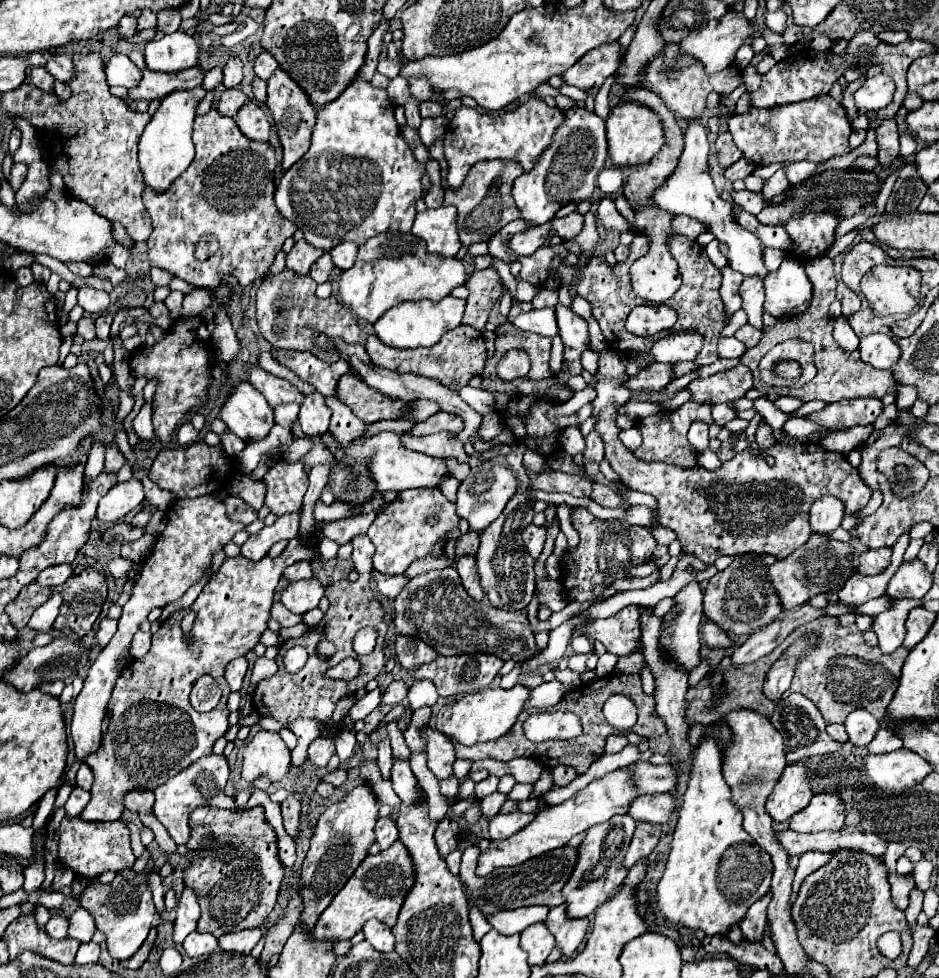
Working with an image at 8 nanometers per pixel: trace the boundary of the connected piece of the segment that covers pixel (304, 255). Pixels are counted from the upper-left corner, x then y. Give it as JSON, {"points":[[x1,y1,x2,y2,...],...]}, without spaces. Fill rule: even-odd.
{"points":[[298,240,294,248,286,254,286,268,292,270,294,274,306,276,310,272,310,266,322,256,324,252,310,246,306,240]]}

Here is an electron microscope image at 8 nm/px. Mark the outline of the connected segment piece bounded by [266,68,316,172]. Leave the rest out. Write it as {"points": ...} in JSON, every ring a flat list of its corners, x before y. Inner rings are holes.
{"points":[[278,68,274,72,274,76,268,80,268,100,266,100,266,106,272,112,272,118,276,122,276,130,278,130,278,136,280,136,282,150,284,150,282,170,286,172,310,148,310,136,312,136,314,120,316,120,316,110,312,108,312,104,308,104,308,96,304,96,304,90,300,86,296,86,296,82,290,80,290,76,286,72,282,72,282,68]]}

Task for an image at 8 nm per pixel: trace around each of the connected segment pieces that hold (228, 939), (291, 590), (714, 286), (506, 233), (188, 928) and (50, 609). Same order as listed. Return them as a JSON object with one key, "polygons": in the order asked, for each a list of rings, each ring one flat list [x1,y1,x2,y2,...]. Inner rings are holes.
{"polygons":[[[250,928,250,930,240,930,234,934,224,934,218,938,218,946,228,952,240,952,240,954,250,954,256,942,262,938,260,928]],[[318,578,290,582,282,594,282,604,292,614,300,614,300,616,316,608,318,602,320,602,320,580]],[[674,236,670,240,670,250,672,250,672,256,678,262,678,268,680,268,680,274,682,274,680,290,666,302,678,314,678,320,676,320,676,324,674,324,674,328,670,332,698,330,700,334,704,334,704,348,700,350,696,362,700,366,712,364,712,362,718,360,716,344,720,340,720,330,726,326,724,306,722,306,720,294,718,294,720,284,722,284,722,274,710,262,704,246,700,246,696,240,688,240,688,236]],[[514,220,512,224,506,224,490,242,488,242,488,252,492,254,492,256,502,256,502,258,498,258,498,260,502,260,502,262,508,262,508,264,512,264,512,262,516,262,518,260,518,256,510,250,510,246,508,246,508,242,510,242,510,238,516,234,516,232,524,232,524,224,520,224,520,220]],[[184,886,184,892,178,900,178,912,174,922,174,944,180,946,184,938,196,930,196,922,200,918,200,906,192,888]],[[54,592,43,605,39,606,28,622,28,627,37,632,49,632,58,616,59,608,63,602,60,593]]]}

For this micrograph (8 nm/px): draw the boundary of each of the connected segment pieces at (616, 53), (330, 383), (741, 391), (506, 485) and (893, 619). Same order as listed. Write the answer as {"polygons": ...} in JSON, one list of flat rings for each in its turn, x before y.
{"polygons":[[[618,42,604,44,582,56,568,72,564,72,564,82,582,90,600,88,608,76,616,72,622,60,622,46]],[[272,348,272,358,296,372,304,382,312,384,322,396,336,396,336,384,340,376,348,372,346,360,324,362,310,352,284,352,282,348]],[[736,366,732,370,718,372,710,378,696,378,690,382,688,390,692,392,692,400,718,404,718,402,736,402,746,396,752,388,752,372,748,366]],[[492,460,484,462,478,468,472,468,470,476,460,484,458,500,456,500,456,512,460,518,468,520,472,530,482,532,488,524,492,524,500,516,508,498,516,490,518,490,518,478,510,466,506,466,502,462,492,462]],[[892,598,892,606,886,612,874,616,872,628,878,636,878,646,884,654,892,654,896,648,902,646,906,636,906,616,912,608,920,606,920,600,896,600]]]}

